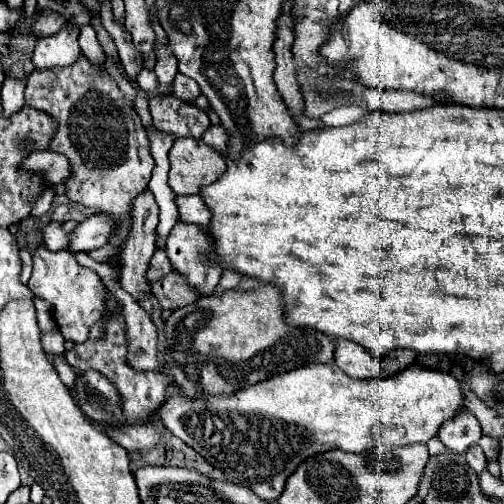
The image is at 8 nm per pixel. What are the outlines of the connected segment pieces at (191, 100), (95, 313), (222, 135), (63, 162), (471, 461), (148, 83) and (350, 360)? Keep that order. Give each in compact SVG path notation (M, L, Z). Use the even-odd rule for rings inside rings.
M177 74L173 80L173 86L171 86L171 96L179 98L187 104L195 104L195 100L201 96L201 90L193 78Z
M45 244L37 246L33 252L33 274L29 280L29 288L33 294L51 304L53 318L57 328L65 336L65 340L85 342L89 338L89 330L93 322L99 322L105 312L105 296L107 288L97 272L81 266L73 252L51 252Z
M211 126L207 130L207 134L203 136L203 142L207 142L217 152L225 154L225 150L227 150L227 132L223 130L223 126Z
M43 152L43 154L31 154L25 160L27 170L33 172L43 172L49 184L65 184L67 178L71 176L71 162L65 154L59 152Z
M473 444L473 446L467 450L467 464L469 464L477 474L481 474L481 472L485 470L487 458L485 458L483 450L481 450L477 444Z
M143 68L141 72L139 72L139 76L137 77L137 81L140 87L146 92L155 91L157 88L157 79L154 71L148 70L147 68Z
M335 340L335 364L351 378L375 378L375 358L351 340Z

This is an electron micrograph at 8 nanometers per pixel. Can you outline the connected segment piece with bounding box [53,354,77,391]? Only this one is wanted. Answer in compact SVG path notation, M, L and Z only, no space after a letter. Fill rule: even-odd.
M55 355L53 358L53 364L63 383L67 386L67 388L69 388L70 391L73 391L77 376L72 367L67 363L64 355Z

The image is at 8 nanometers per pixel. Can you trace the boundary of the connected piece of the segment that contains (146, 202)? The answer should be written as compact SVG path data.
M147 188L143 190L135 200L133 200L133 208L131 208L131 228L129 228L129 234L127 234L127 240L119 252L119 262L121 262L121 284L123 288L135 298L135 300L141 300L145 296L151 294L149 290L149 284L145 280L145 272L149 268L149 260L155 252L155 228L157 228L157 220L159 220L159 208L155 204L155 198L153 198L153 192Z

